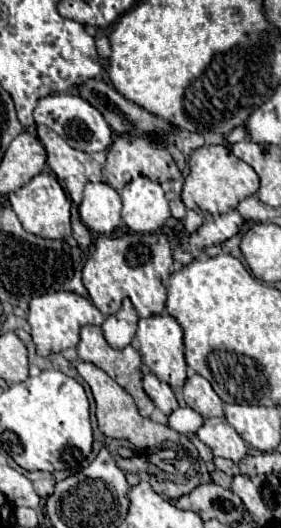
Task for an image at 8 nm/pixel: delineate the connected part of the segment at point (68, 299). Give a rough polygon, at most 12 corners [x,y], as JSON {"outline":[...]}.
{"outline":[[73,291],[33,297],[27,321],[37,353],[79,343],[105,317]]}

